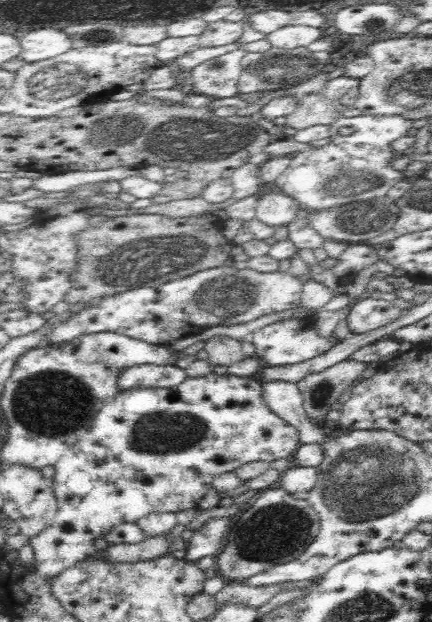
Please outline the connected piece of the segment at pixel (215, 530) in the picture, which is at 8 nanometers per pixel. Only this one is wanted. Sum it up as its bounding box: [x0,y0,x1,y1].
[186,518,231,563]

